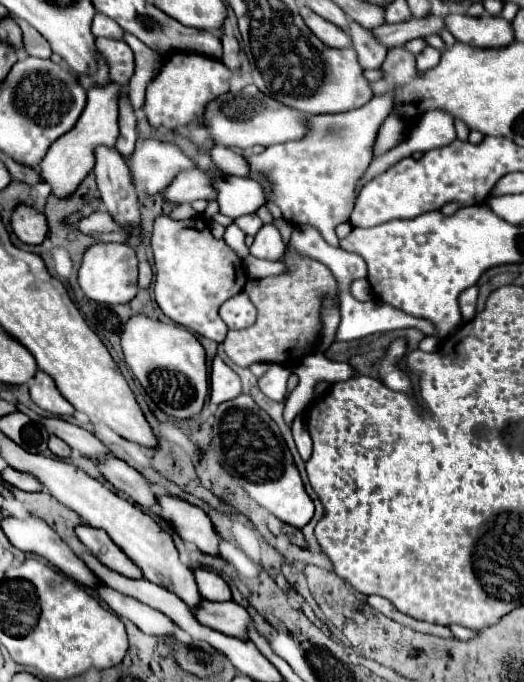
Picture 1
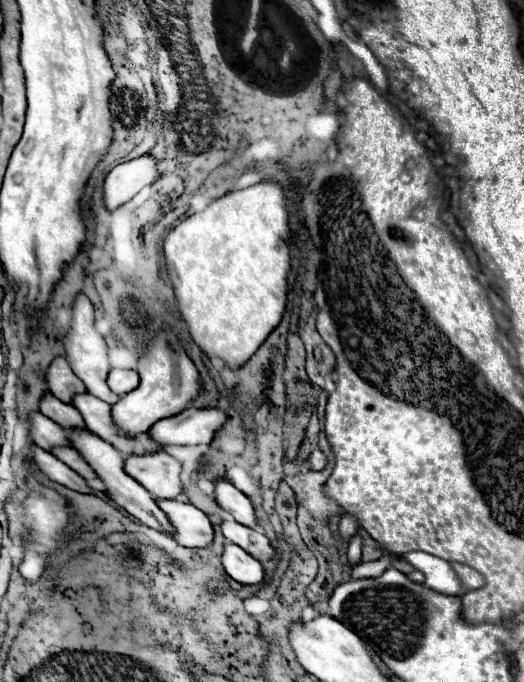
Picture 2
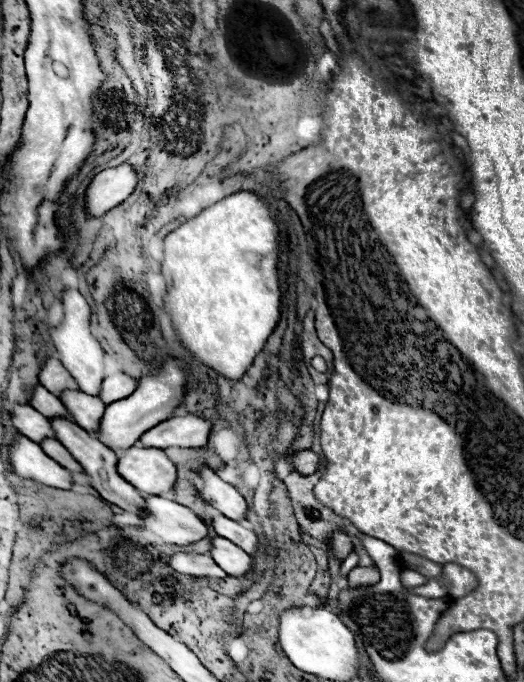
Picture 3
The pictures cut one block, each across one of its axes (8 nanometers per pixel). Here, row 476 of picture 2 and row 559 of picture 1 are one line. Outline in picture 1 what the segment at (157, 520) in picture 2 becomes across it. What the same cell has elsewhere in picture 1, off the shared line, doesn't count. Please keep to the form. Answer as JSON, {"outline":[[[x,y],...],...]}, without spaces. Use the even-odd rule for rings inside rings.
{"outline":[[[78,526],[76,534],[82,544],[86,544],[94,552],[94,556],[98,556],[98,560],[102,560],[102,564],[110,570],[126,578],[142,578],[142,570],[110,540],[106,532],[92,526]]]}

